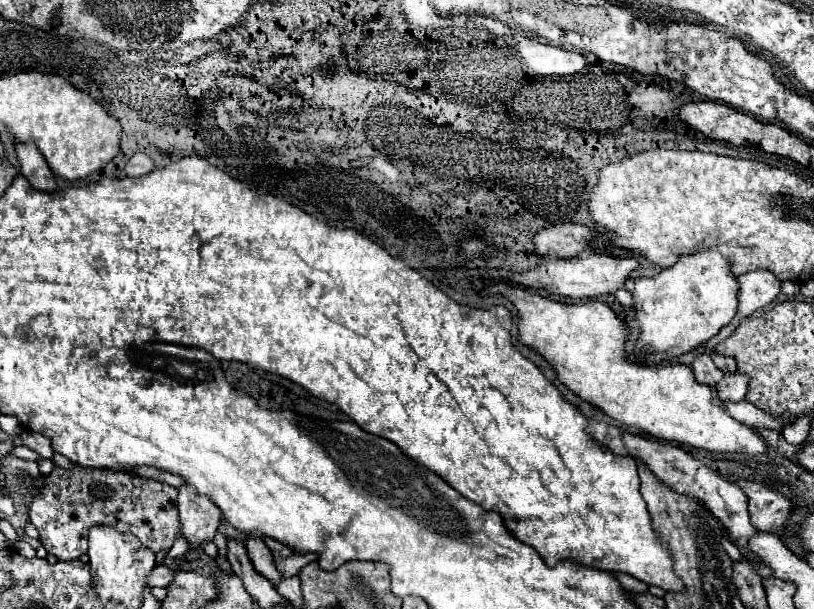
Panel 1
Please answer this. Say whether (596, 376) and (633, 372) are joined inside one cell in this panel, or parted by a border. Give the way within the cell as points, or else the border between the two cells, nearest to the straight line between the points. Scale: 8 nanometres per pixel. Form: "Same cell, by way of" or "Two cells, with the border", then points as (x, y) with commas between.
Same cell, by way of (614, 377)

